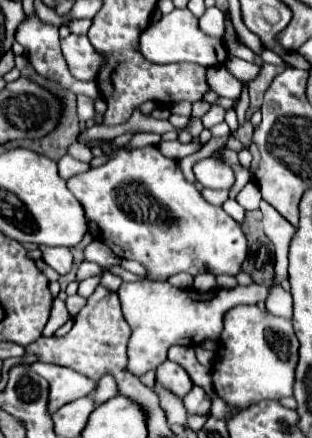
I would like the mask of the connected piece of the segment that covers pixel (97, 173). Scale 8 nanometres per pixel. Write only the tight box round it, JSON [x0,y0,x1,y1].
[67,146,247,282]

